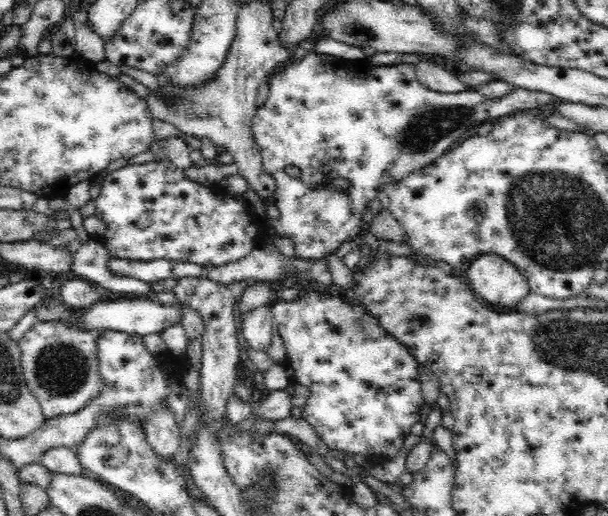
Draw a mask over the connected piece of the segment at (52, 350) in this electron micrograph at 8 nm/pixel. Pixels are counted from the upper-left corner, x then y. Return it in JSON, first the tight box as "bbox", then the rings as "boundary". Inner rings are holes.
{"bbox":[17,321,102,420],"boundary":[[[36,321],[17,343],[26,386],[39,400],[48,420],[80,410],[102,388],[96,345],[99,334],[99,331],[79,331],[67,327],[61,321]]]}

